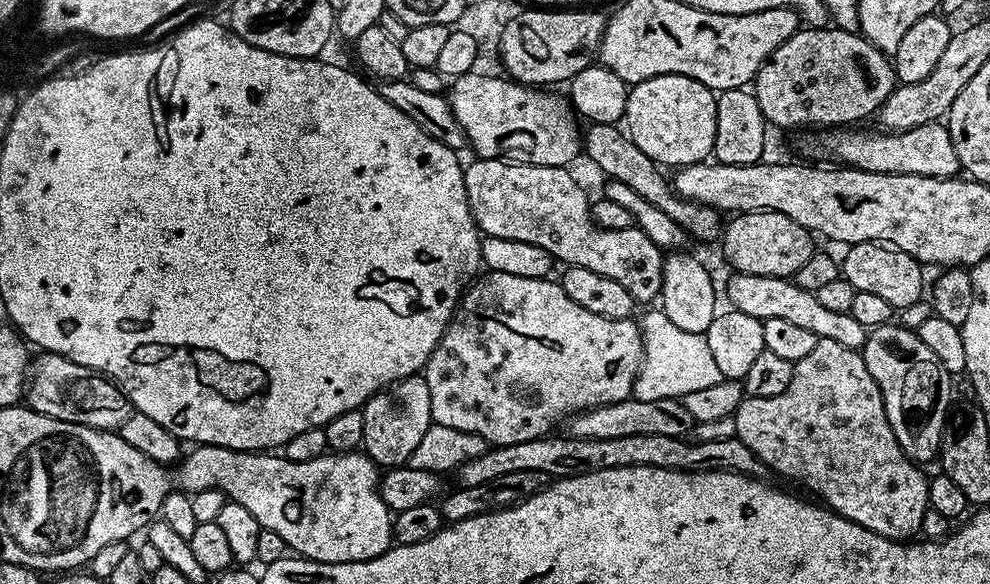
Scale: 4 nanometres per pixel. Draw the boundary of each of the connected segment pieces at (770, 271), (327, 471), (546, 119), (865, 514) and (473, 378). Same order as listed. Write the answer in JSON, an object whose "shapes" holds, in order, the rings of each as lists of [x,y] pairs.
{"shapes":[[[[741,212],[723,225],[722,245],[728,264],[737,273],[759,276],[795,277],[796,271],[804,265],[814,251],[813,233],[806,231],[794,218],[777,212]]],[[[200,446],[192,453],[185,455],[179,461],[176,472],[175,487],[181,492],[195,494],[206,490],[207,488],[216,488],[219,492],[224,493],[225,497],[231,503],[238,506],[246,506],[250,514],[260,523],[261,528],[274,530],[274,534],[279,534],[282,542],[286,542],[293,553],[299,554],[306,560],[317,560],[323,564],[341,564],[342,562],[362,562],[370,558],[378,558],[381,554],[388,551],[394,544],[394,516],[388,511],[386,502],[382,502],[380,497],[380,478],[381,473],[378,471],[378,465],[373,462],[363,451],[355,452],[332,452],[314,458],[310,462],[290,462],[282,454],[265,454],[262,452],[235,452],[229,448],[214,448],[211,446]]],[[[473,70],[467,72],[464,76],[457,76],[451,81],[450,87],[447,89],[446,95],[450,106],[454,110],[454,118],[458,118],[458,122],[462,126],[464,131],[465,141],[476,151],[475,155],[481,160],[506,160],[510,164],[533,164],[534,166],[554,166],[555,168],[568,168],[571,165],[571,160],[576,155],[581,155],[582,152],[582,128],[576,125],[578,121],[577,113],[574,111],[571,103],[567,99],[564,100],[560,96],[555,96],[555,91],[541,90],[536,86],[529,86],[526,84],[517,83],[511,78],[505,78],[504,76],[483,76],[480,70]]],[[[817,340],[814,350],[810,350],[810,354],[806,354],[806,358],[795,361],[795,366],[794,378],[790,378],[790,386],[786,386],[786,390],[782,390],[782,394],[774,394],[774,398],[754,398],[750,396],[736,407],[734,417],[734,423],[736,423],[735,439],[741,440],[746,446],[750,446],[754,455],[768,467],[769,473],[775,474],[777,472],[778,475],[785,476],[786,479],[793,480],[796,484],[805,484],[814,495],[821,496],[821,498],[816,498],[823,501],[827,507],[839,516],[854,521],[858,526],[862,526],[882,538],[890,538],[897,542],[908,542],[919,537],[921,535],[921,533],[919,534],[920,527],[924,524],[924,515],[929,515],[930,512],[928,507],[929,477],[924,476],[925,469],[916,461],[910,460],[902,450],[898,438],[894,438],[894,430],[886,418],[886,406],[882,402],[882,390],[878,390],[878,382],[874,382],[870,370],[866,370],[863,355],[857,349],[841,346],[833,340]]],[[[488,272],[481,275],[460,297],[452,321],[446,326],[438,346],[434,346],[422,375],[430,390],[430,410],[434,424],[450,426],[450,430],[466,430],[470,434],[478,434],[489,445],[503,446],[530,442],[539,436],[549,435],[555,429],[552,428],[555,424],[562,423],[563,425],[565,421],[577,414],[583,414],[593,408],[605,408],[608,404],[629,399],[643,360],[644,340],[640,337],[640,326],[635,319],[610,320],[602,318],[602,314],[590,314],[590,310],[578,306],[578,302],[569,298],[563,283],[556,281],[555,284],[552,278],[539,280],[538,278],[518,278],[518,274]]]]}

